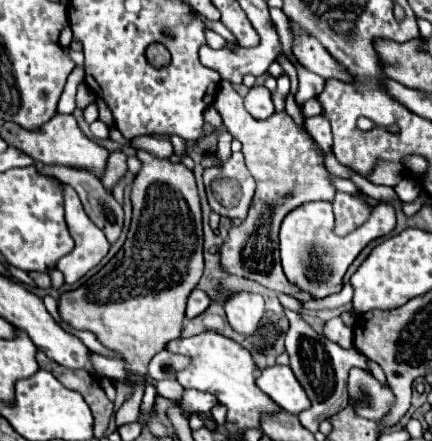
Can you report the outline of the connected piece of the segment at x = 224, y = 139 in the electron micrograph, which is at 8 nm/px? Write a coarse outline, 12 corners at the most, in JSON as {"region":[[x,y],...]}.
{"region":[[222,130],[218,136],[216,152],[220,164],[224,164],[232,154],[230,142],[232,136],[228,130]]}

